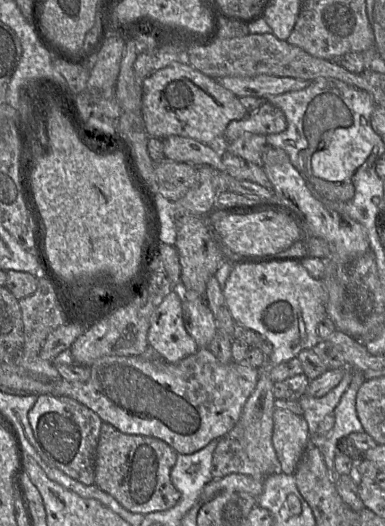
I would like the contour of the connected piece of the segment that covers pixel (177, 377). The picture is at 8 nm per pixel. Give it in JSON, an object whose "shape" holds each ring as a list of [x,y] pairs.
{"shape":[[[199,348],[196,353],[173,364],[167,363],[164,360],[161,360],[161,362],[150,362],[141,356],[105,356],[92,363],[89,366],[89,369],[90,377],[86,382],[68,382],[64,379],[54,381],[53,394],[51,395],[72,398],[89,408],[91,411],[96,413],[103,422],[111,424],[120,432],[129,435],[141,435],[159,439],[163,442],[166,442],[178,454],[181,455],[193,454],[204,448],[213,439],[220,439],[221,437],[226,436],[228,432],[238,423],[243,411],[243,407],[255,390],[260,376],[259,369],[246,364],[237,362],[232,362],[229,364],[221,363],[218,358],[209,350],[209,348]]]}

